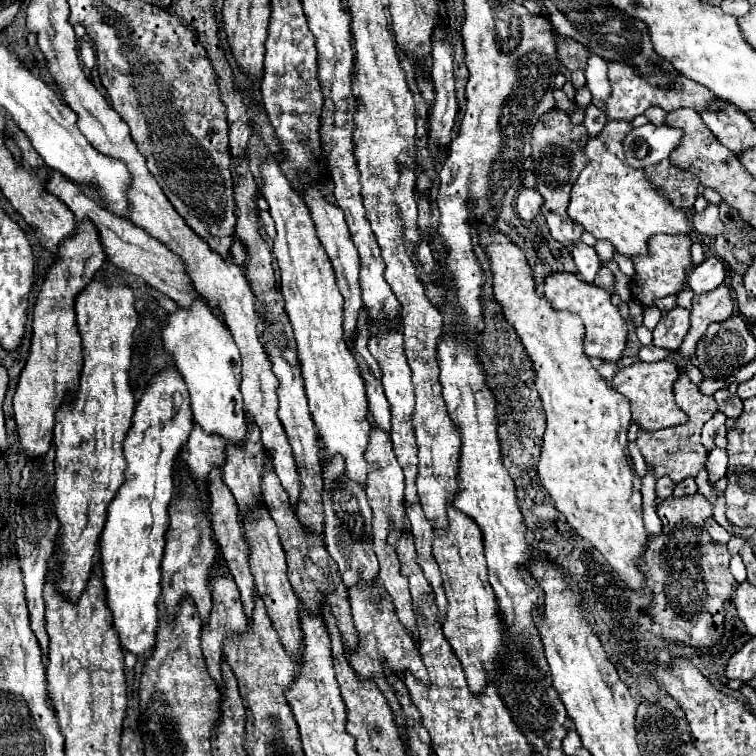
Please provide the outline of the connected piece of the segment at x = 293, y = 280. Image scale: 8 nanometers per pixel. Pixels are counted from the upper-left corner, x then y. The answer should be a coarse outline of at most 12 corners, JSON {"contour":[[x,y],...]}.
{"contour":[[261,162],[311,418],[365,488],[367,396],[309,208]]}

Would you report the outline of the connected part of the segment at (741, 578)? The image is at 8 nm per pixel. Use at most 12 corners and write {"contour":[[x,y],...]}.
{"contour":[[739,554],[731,558],[731,574],[739,584],[747,580],[747,572]]}

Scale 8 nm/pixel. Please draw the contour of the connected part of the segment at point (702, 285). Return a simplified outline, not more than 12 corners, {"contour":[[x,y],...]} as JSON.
{"contour":[[705,258],[689,272],[687,286],[705,294],[725,280],[725,264]]}

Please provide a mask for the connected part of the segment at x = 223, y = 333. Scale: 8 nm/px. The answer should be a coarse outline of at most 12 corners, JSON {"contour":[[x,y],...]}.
{"contour":[[205,300],[173,312],[165,350],[195,422],[243,446],[239,348]]}

